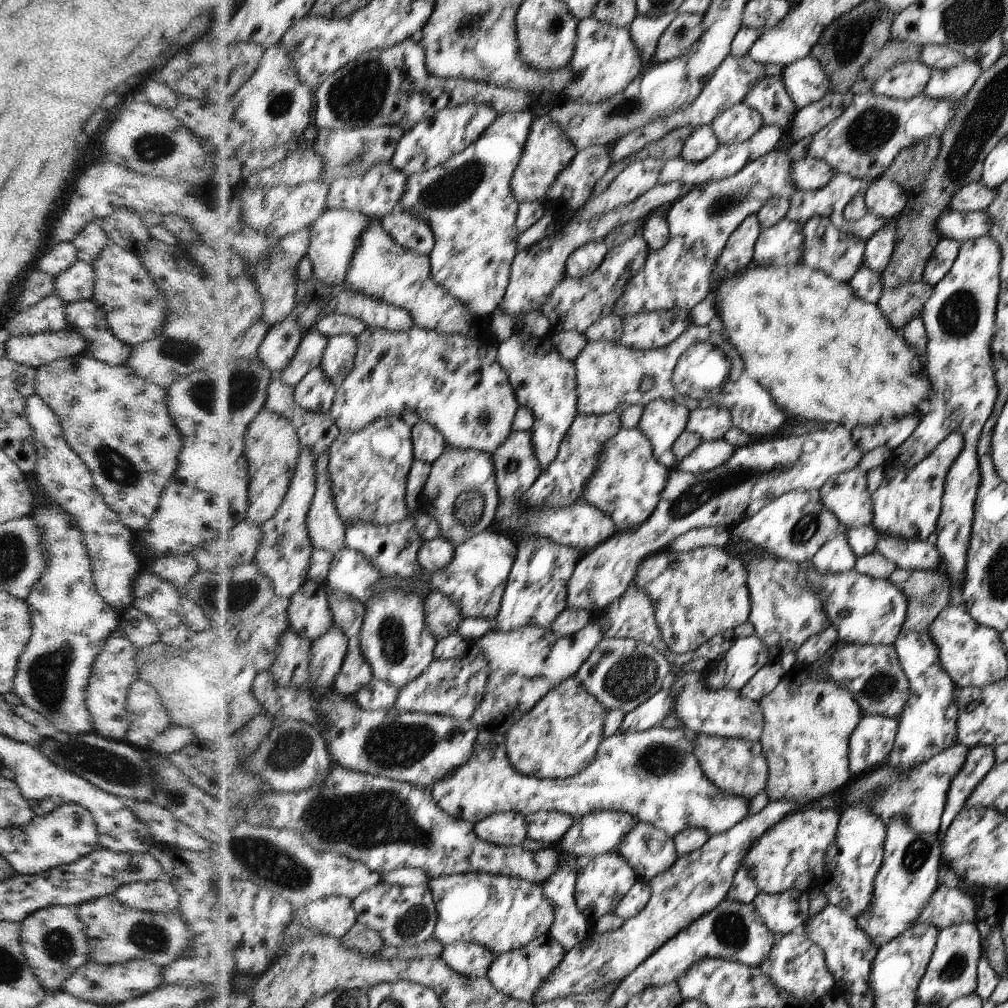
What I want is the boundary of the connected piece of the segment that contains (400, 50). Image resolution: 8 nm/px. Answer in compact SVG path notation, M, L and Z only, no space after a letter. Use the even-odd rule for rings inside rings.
M413 37L392 48L386 50L370 50L366 54L362 54L360 58L350 62L335 72L329 79L322 84L316 92L317 100L317 113L315 116L315 124L321 129L328 131L351 129L358 127L381 127L385 125L402 126L406 132L412 130L418 123L434 118L442 109L447 106L458 103L474 103L486 104L496 110L502 112L506 108L514 108L514 92L504 90L504 88L496 88L484 82L458 82L458 97L456 100L448 98L446 91L456 86L456 82L452 78L442 78L432 74L428 68L426 61L427 52L426 48L419 37Z

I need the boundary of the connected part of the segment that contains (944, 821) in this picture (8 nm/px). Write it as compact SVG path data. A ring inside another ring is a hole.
M977 746L969 749L965 766L953 778L952 786L949 788L948 802L945 804L944 814L941 818L940 836L946 834L953 818L956 818L970 795L997 764L995 751L996 749L990 746Z

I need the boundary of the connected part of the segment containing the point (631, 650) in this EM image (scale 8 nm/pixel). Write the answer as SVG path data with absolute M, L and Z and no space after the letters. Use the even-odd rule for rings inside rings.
M605 637L577 672L576 678L608 710L622 709L628 713L668 683L671 666L651 644L634 639Z

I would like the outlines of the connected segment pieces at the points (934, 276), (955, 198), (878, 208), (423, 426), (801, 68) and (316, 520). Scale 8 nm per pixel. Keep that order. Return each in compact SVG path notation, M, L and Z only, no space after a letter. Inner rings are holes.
M941 238L937 244L936 250L933 252L932 258L926 263L925 272L921 280L925 280L926 284L933 287L938 284L956 260L960 250L961 242L952 240L952 238Z
M982 181L973 182L962 187L952 196L951 208L960 212L986 211L996 198L997 190L988 188Z
M888 175L875 179L865 194L868 213L872 212L880 218L895 220L906 203L906 189L900 188Z
M422 420L413 428L413 441L415 458L432 464L449 448L446 436L436 426Z
M811 55L784 66L780 76L784 78L785 87L798 109L820 100L830 91L826 72Z
M324 454L317 460L318 492L310 510L310 538L318 550L334 553L347 547L347 530L344 518L334 500L333 478L330 478L331 454Z

